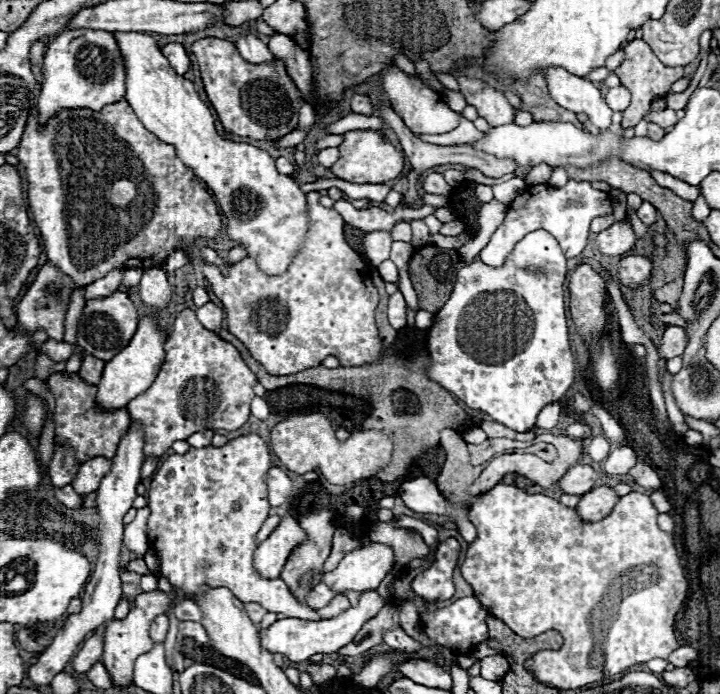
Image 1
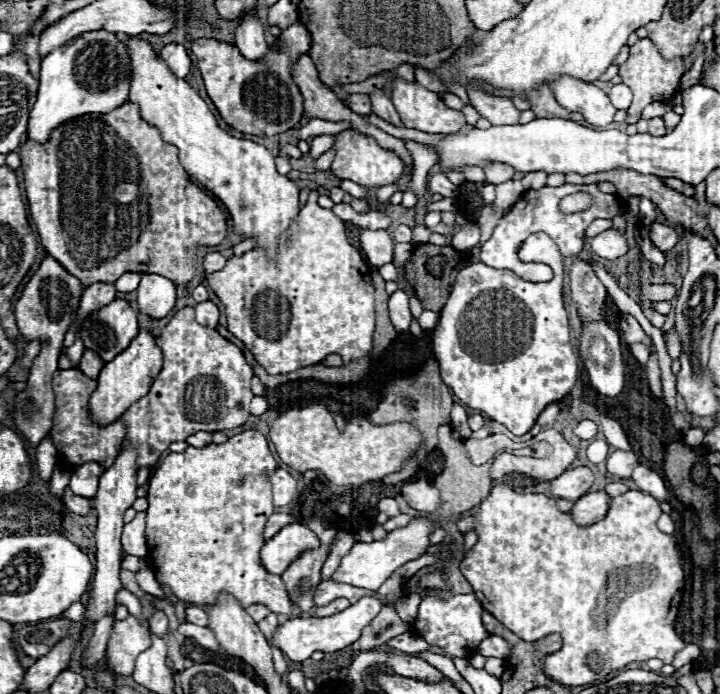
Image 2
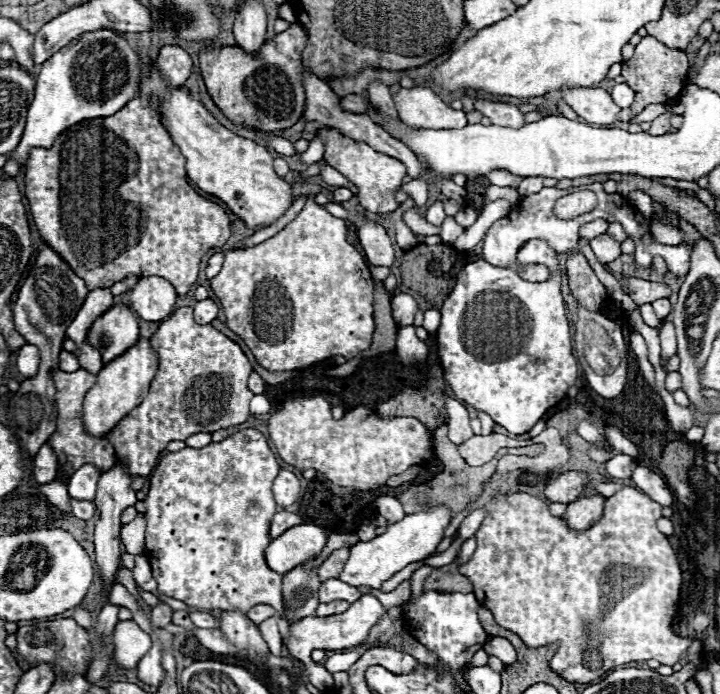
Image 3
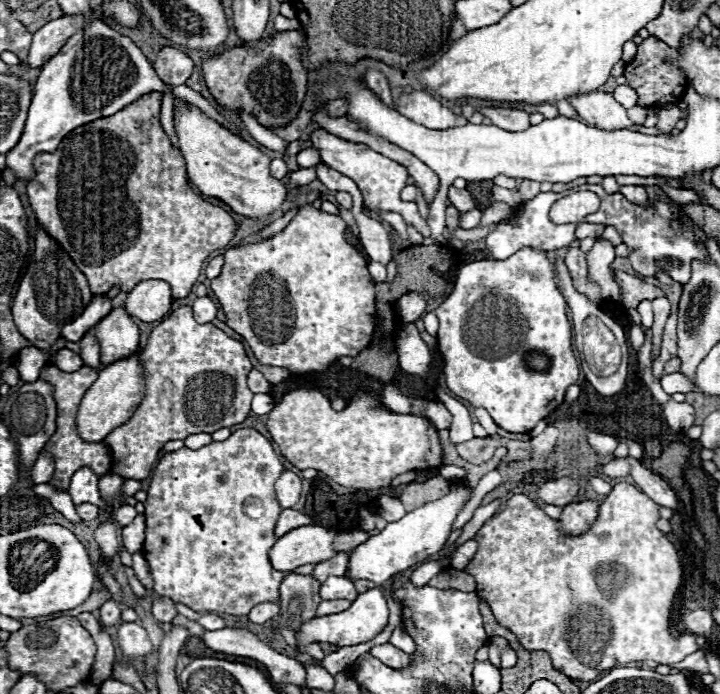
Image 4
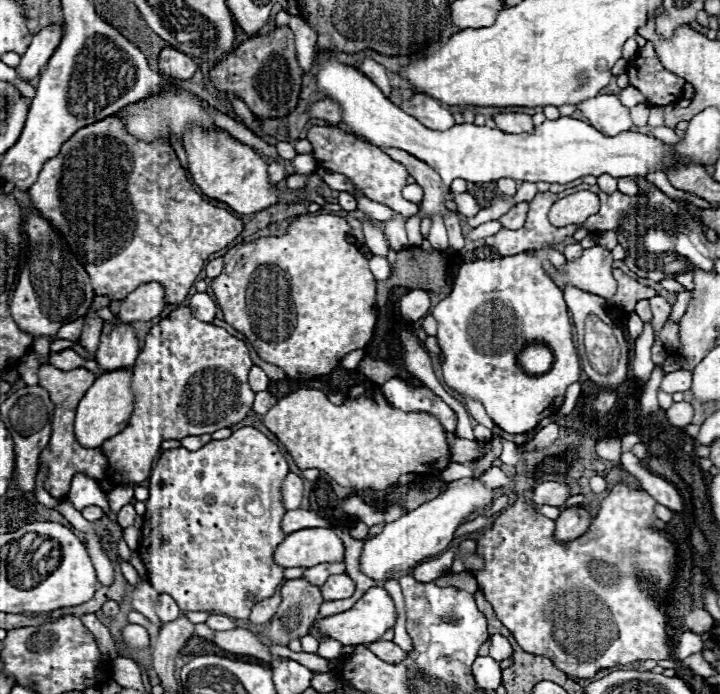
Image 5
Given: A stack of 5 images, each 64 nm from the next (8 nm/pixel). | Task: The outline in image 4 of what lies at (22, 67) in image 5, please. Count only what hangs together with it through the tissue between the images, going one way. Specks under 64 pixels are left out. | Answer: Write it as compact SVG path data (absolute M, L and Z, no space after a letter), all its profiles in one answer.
M62 16L56 20L50 20L48 24L44 24L32 40L28 58L22 62L26 68L40 68L42 64L46 64L62 46L64 42L78 32L80 26L84 26L86 20L82 16Z

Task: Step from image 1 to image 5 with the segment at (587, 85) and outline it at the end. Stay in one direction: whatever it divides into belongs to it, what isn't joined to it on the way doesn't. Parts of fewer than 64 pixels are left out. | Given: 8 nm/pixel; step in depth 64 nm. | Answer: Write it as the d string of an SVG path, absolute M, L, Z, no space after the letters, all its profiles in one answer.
M598 94L596 98L582 102L578 108L590 120L590 124L606 136L628 132L634 126L630 110L624 108L624 104L620 104L616 94Z

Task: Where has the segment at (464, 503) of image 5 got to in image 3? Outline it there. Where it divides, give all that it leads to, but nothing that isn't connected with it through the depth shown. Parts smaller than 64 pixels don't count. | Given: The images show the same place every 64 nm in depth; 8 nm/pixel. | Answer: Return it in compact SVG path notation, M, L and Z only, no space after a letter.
M444 504L430 506L422 512L406 514L400 522L390 524L384 534L372 538L370 542L358 542L356 546L352 546L350 558L338 578L352 586L370 586L378 590L392 574L400 572L408 564L420 562L430 554L434 554L436 546L444 538L444 530L448 528L450 520L452 520L452 510Z

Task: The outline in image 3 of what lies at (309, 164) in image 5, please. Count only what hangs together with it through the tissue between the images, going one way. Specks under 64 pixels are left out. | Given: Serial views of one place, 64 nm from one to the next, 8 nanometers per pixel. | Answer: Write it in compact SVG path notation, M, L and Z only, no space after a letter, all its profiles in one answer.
M314 138L312 144L308 146L308 150L300 154L300 160L310 166L310 164L316 164L318 160L322 160L322 156L324 156L324 144L318 138Z

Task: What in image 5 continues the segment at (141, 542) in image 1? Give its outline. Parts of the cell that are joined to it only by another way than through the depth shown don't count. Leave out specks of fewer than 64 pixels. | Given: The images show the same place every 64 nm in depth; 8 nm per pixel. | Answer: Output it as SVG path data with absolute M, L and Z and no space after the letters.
M138 516L136 524L132 528L124 528L124 540L130 546L130 550L138 548L138 542L142 538L142 516Z

